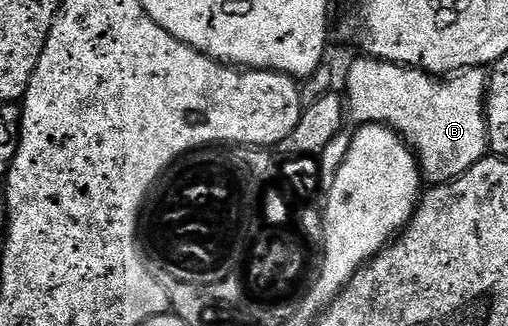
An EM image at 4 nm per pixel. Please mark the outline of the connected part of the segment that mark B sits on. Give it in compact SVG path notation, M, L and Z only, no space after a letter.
M359 56L344 74L344 100L355 126L389 125L418 158L418 168L430 183L451 181L488 155L490 136L486 126L485 68L464 69L439 79L424 69Z

